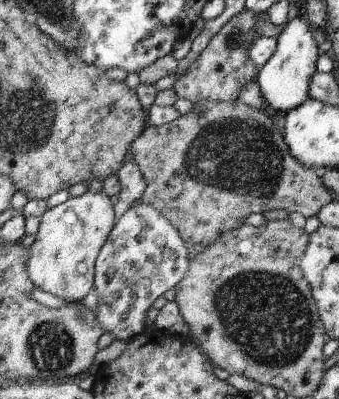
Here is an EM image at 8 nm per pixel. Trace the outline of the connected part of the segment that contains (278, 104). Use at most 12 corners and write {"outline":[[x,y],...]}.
{"outline":[[296,16],[256,82],[281,117],[310,99],[319,45]]}

